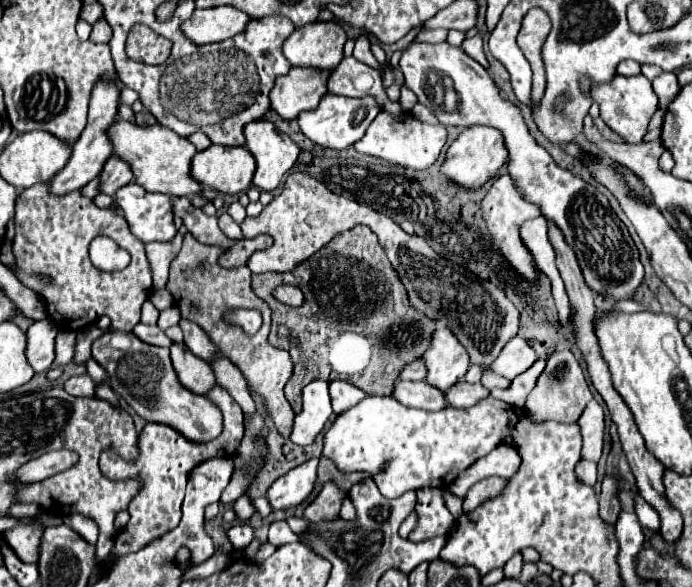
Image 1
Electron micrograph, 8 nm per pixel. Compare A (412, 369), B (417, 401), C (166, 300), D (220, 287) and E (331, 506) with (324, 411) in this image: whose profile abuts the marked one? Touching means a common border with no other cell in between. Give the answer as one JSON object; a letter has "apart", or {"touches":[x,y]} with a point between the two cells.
{"A":"apart","B":"apart","C":"apart","D":{"touches":[292,424]},"E":"apart"}

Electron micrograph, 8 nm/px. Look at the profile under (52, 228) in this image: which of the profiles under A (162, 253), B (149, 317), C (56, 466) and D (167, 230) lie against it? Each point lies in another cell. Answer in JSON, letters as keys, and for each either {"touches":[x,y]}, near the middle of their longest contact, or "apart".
{"A":{"touches":[149,265]},"B":{"touches":[140,309]},"C":"apart","D":{"touches":[129,228]}}

